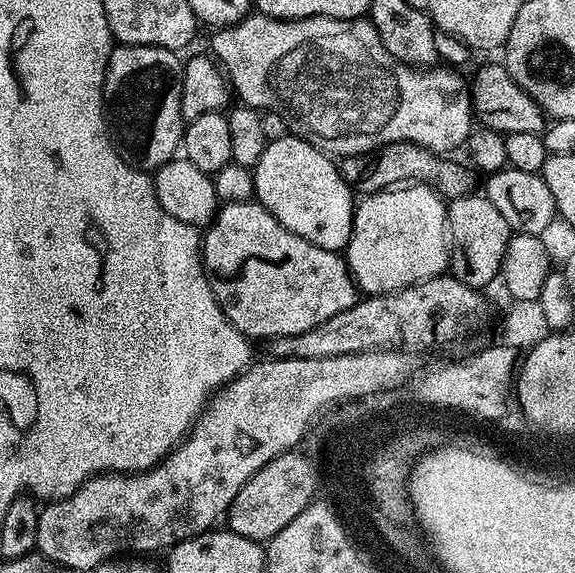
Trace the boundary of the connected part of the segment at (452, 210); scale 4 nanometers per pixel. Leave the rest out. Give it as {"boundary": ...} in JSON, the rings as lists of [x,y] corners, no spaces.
{"boundary":[[[471,192],[449,199],[446,208],[446,228],[450,252],[449,273],[464,284],[486,288],[490,281],[499,277],[512,231],[508,220],[481,193]]]}

